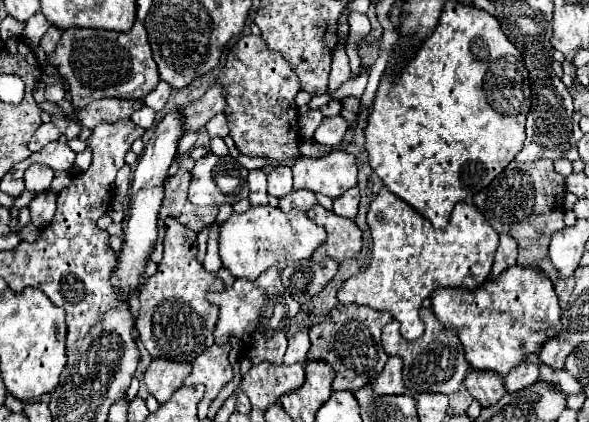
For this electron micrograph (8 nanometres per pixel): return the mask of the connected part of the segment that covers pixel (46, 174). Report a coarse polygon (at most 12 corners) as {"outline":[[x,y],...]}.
{"outline":[[47,165],[25,171],[25,187],[37,193],[49,189],[55,171]]}

